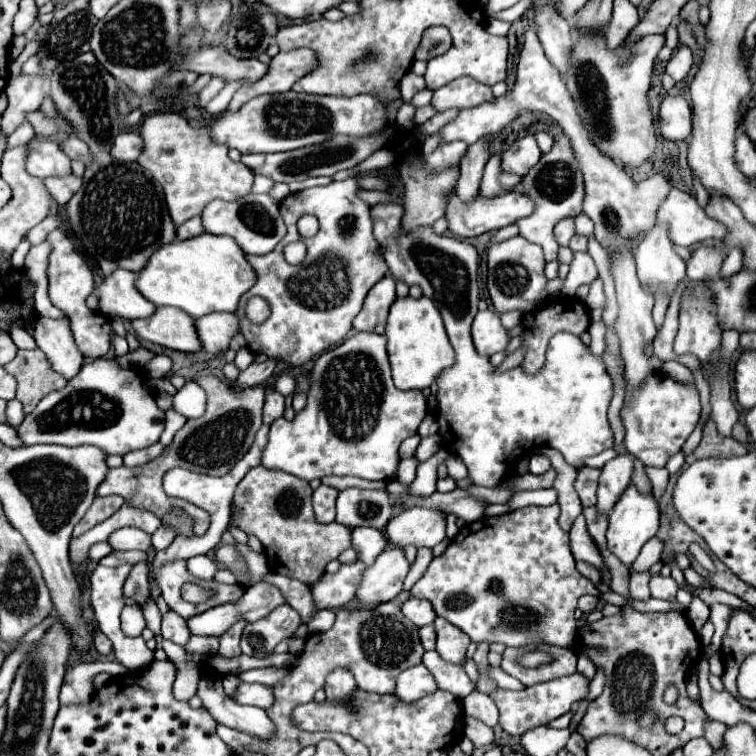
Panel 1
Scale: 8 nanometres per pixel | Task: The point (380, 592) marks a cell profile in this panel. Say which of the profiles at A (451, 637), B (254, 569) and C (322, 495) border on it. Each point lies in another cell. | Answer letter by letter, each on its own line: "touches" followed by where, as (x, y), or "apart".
A: apart
B: apart
C: apart

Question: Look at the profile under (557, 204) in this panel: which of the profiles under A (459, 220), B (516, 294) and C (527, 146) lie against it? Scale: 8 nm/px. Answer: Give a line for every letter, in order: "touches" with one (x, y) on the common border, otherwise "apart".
A: touches (531, 202)
B: touches (534, 243)
C: touches (533, 165)

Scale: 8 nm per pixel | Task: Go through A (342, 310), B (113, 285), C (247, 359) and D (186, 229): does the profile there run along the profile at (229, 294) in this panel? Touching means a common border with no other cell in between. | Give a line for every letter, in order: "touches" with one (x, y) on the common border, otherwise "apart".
A: touches (252, 286)
B: touches (142, 293)
C: apart
D: touches (190, 237)

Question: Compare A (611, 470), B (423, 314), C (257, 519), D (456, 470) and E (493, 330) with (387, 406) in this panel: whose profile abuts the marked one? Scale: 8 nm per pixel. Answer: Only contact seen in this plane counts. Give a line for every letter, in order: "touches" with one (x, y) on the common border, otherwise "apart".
A: apart
B: touches (391, 370)
C: touches (287, 472)
D: apart
E: apart

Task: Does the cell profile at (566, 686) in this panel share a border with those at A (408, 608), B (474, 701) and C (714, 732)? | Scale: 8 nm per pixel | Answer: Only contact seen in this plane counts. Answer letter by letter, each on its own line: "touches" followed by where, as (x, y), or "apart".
A: apart
B: touches (496, 707)
C: apart

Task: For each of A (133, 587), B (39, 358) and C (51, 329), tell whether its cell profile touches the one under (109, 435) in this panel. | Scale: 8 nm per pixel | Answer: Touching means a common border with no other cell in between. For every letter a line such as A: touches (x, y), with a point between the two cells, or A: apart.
A: apart
B: touches (44, 396)
C: touches (77, 373)

